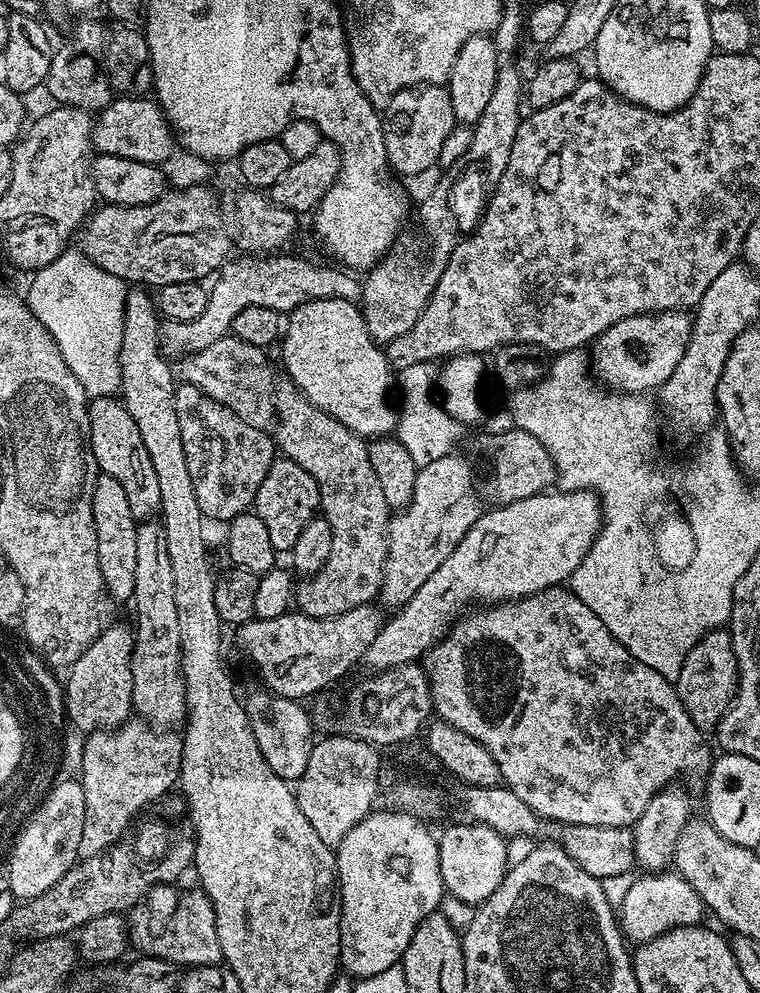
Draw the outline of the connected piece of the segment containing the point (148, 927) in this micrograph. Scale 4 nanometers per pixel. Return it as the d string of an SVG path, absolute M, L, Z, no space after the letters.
M153 887L147 893L146 902L137 904L127 913L131 947L137 948L137 953L162 958L177 966L211 968L219 965L222 957L218 942L218 926L210 898L203 890L184 892L176 904L176 909L168 916L168 892L164 888L167 887Z

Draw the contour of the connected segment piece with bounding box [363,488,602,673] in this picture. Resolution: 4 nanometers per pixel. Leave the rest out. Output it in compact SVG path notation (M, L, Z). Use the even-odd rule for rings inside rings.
M579 488L573 492L565 492L563 490L549 490L540 493L539 496L531 496L530 498L522 498L518 502L510 502L499 506L489 507L487 510L481 511L480 516L474 522L474 526L470 526L470 530L466 530L466 534L462 538L462 542L458 542L458 546L454 546L454 550L450 554L450 558L446 558L446 562L442 562L442 566L438 566L438 570L434 570L434 574L430 574L430 578L426 578L426 582L422 582L422 586L418 586L418 590L410 599L398 609L395 614L383 621L380 625L380 632L374 638L374 642L370 642L370 646L366 650L363 658L365 665L372 667L373 673L385 672L387 668L397 668L403 664L410 664L419 661L421 657L427 653L428 649L445 635L446 629L465 611L464 604L472 604L468 606L491 606L501 602L511 602L520 600L524 596L532 596L536 592L544 592L548 588L555 588L563 585L573 574L574 570L582 562L582 558L586 556L592 543L596 541L596 535L600 532L602 523L602 513L600 511L600 499L596 497L595 491L587 488Z

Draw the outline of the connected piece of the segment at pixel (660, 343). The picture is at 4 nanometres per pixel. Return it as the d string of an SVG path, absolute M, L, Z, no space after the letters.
M687 311L682 312L647 312L641 316L622 318L614 322L602 335L596 337L590 352L594 357L594 372L605 380L603 383L609 389L621 394L648 394L651 390L659 390L661 386L674 374L678 362L682 362L682 354L686 354L686 346L690 342L692 333L692 316Z

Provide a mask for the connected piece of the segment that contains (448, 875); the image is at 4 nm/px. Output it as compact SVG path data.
M452 824L439 835L439 870L445 891L455 900L473 906L484 902L504 880L509 865L507 839L485 824Z

